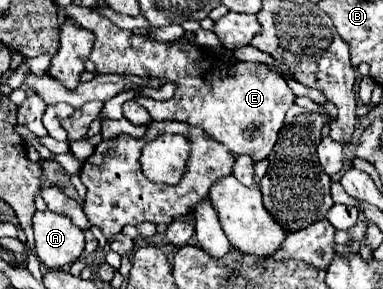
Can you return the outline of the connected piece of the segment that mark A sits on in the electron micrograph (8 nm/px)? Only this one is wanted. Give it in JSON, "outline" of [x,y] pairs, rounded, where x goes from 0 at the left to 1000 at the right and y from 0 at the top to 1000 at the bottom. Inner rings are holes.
{"outline":[[[97,727],[86,754],[86,803],[97,886],[123,927],[191,913],[217,879],[217,803],[164,740]]]}

